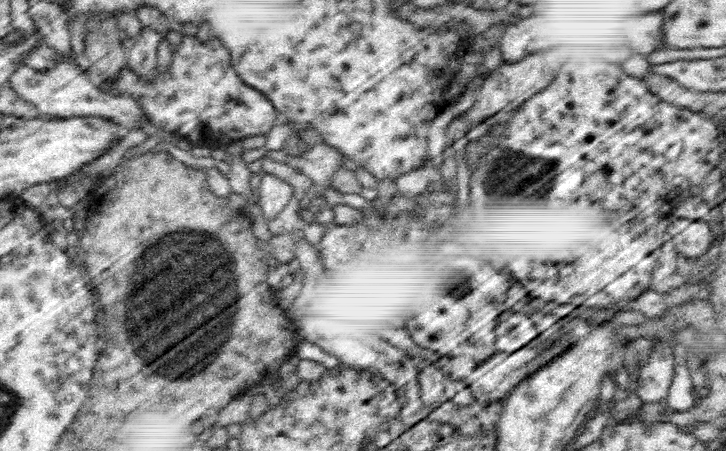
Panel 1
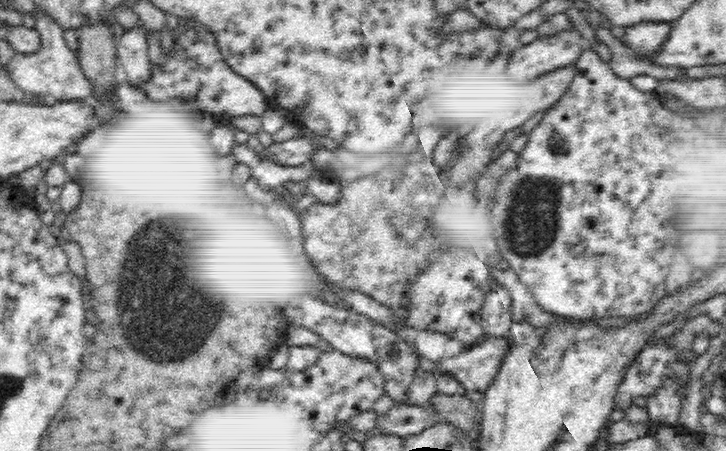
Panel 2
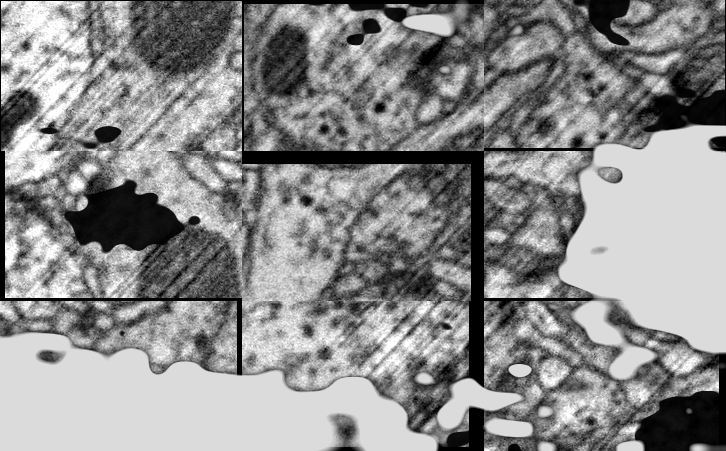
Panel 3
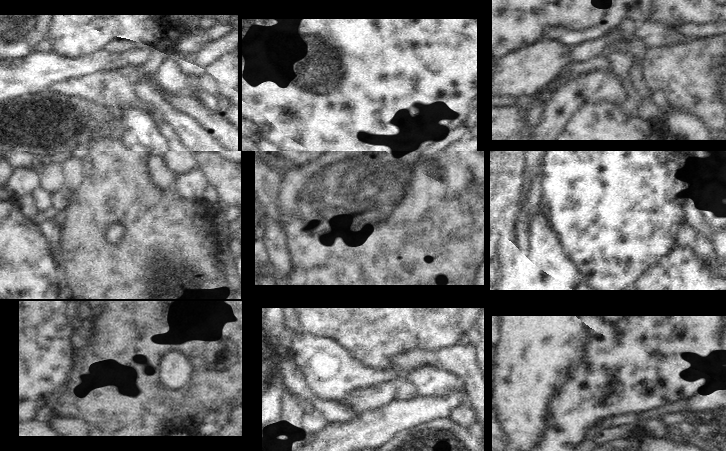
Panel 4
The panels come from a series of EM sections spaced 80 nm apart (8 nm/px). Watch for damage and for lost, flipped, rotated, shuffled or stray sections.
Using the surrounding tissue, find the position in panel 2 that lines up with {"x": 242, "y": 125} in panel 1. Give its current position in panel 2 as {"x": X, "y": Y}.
{"x": 232, "y": 109}

